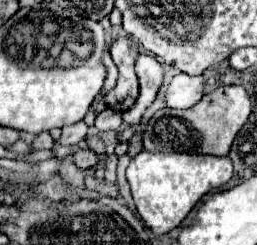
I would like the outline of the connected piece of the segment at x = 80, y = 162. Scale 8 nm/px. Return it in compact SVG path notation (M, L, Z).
M79 149L79 151L75 151L75 155L73 155L73 163L75 163L75 167L77 169L81 169L81 171L85 171L85 169L93 169L95 165L97 165L97 155L91 151L91 149Z

